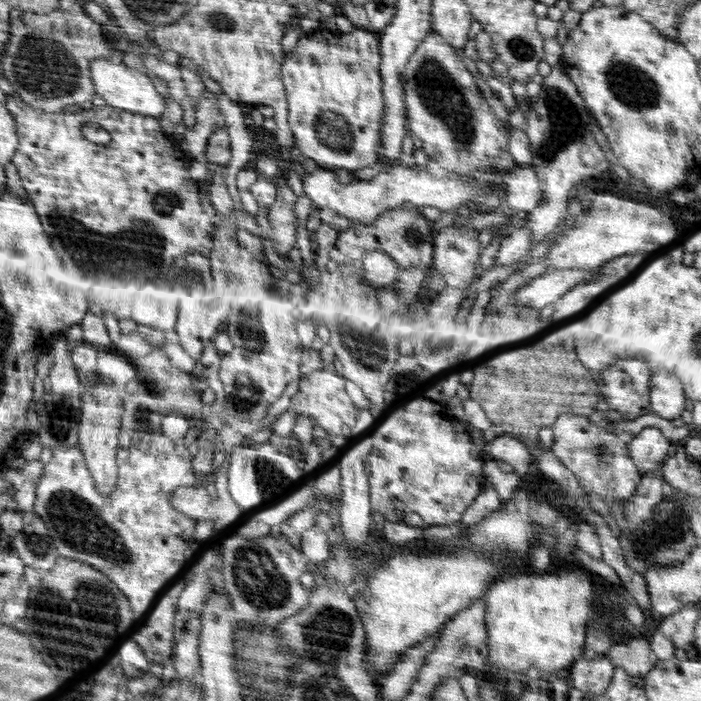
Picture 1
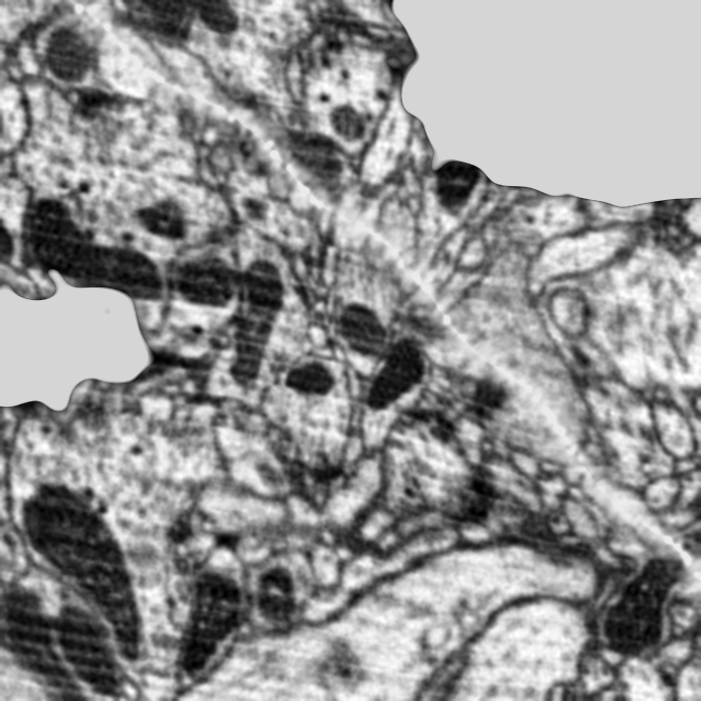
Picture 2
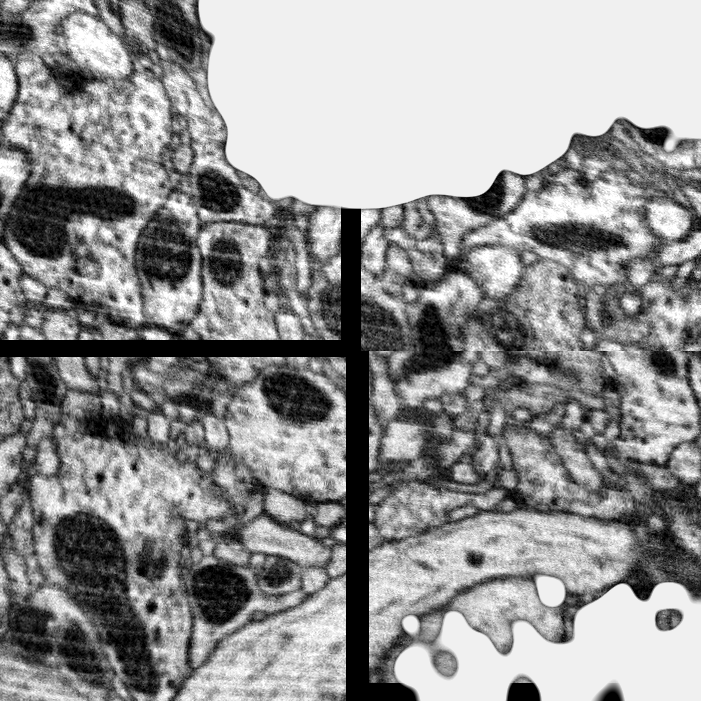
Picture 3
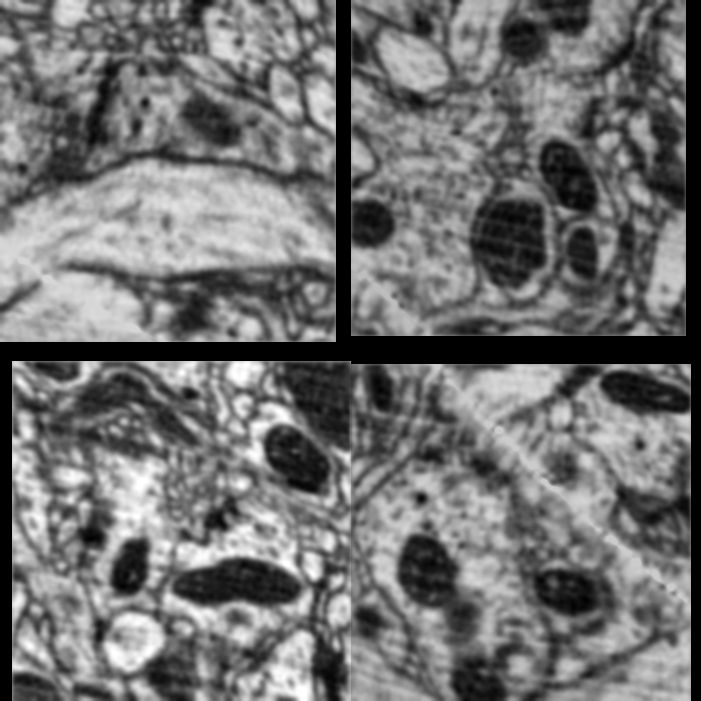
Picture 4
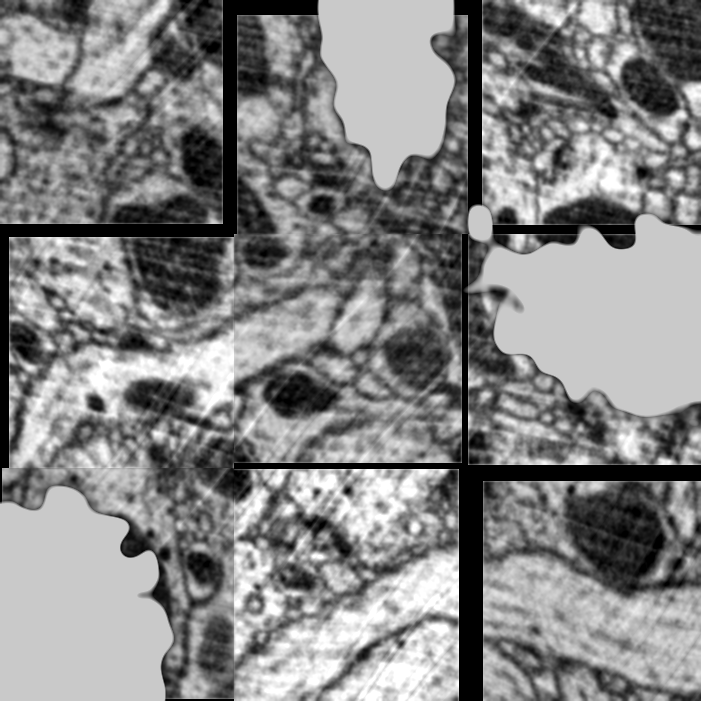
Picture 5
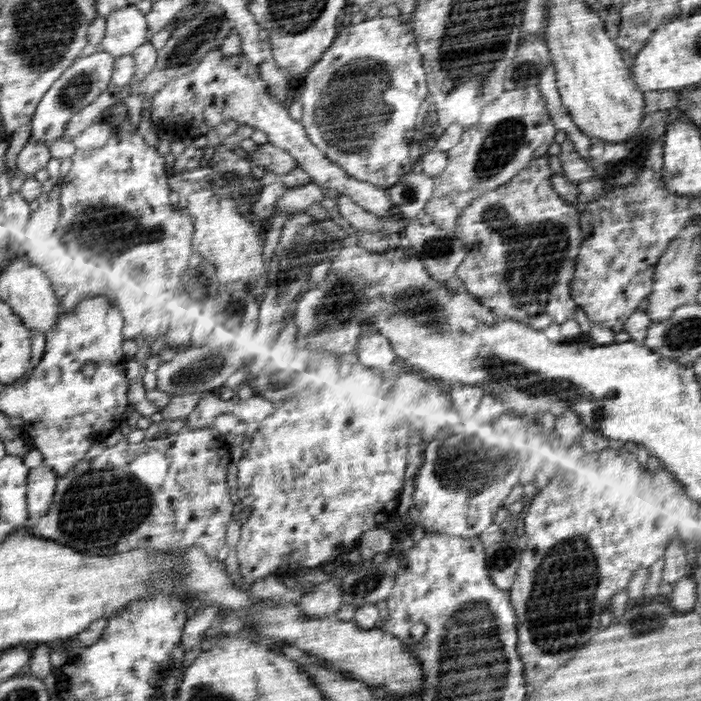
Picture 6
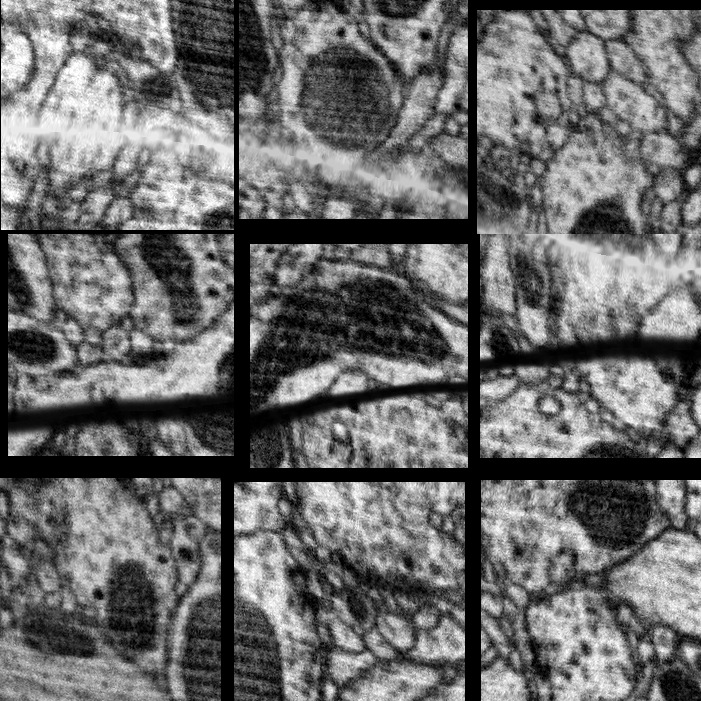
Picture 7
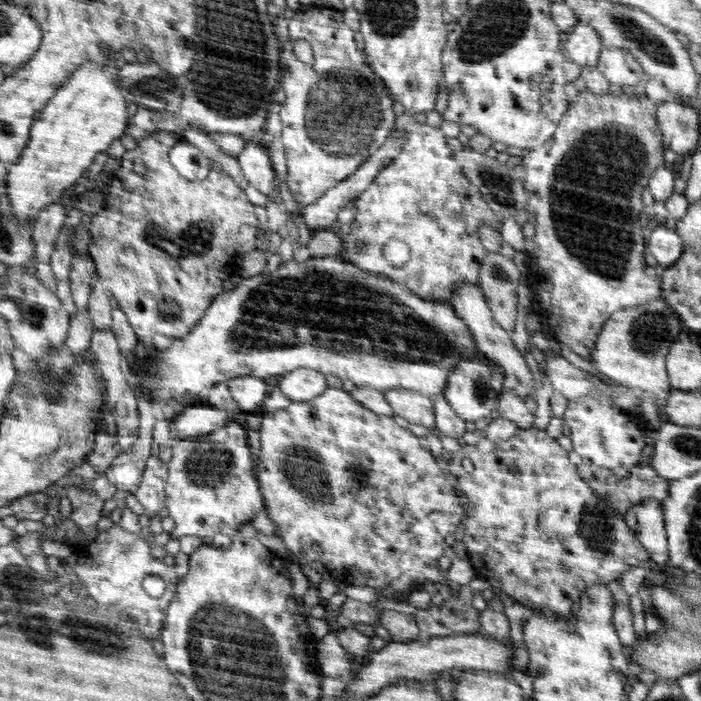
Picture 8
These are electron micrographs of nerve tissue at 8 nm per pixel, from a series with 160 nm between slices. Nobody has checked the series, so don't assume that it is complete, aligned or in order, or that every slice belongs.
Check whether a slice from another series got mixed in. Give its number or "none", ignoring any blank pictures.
none

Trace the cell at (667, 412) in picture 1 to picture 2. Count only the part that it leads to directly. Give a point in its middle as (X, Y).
(673, 429)

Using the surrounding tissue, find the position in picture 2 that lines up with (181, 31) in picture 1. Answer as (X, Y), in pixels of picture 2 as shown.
(187, 21)

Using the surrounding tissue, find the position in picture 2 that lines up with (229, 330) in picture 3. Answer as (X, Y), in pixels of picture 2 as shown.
(270, 341)

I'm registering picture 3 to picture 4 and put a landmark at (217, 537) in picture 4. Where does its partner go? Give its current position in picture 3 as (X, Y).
(569, 189)

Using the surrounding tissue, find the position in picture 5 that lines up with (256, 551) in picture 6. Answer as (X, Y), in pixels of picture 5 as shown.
(424, 547)

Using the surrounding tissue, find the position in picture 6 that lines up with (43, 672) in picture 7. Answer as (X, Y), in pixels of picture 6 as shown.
(649, 656)

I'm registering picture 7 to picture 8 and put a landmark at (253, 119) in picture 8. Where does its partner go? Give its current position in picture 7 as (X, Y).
(248, 111)

